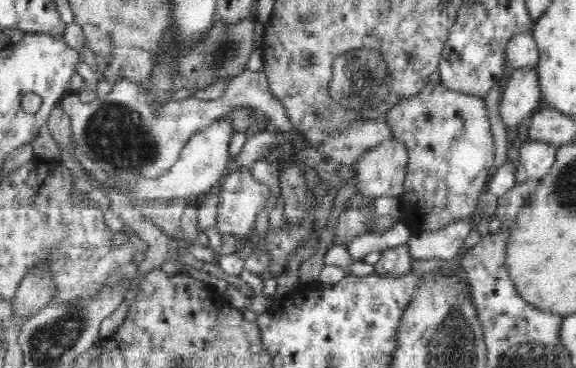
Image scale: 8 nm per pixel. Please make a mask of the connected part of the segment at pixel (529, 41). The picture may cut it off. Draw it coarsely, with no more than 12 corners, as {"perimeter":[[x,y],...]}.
{"perimeter":[[532,32],[513,35],[505,55],[509,70],[536,67]]}

